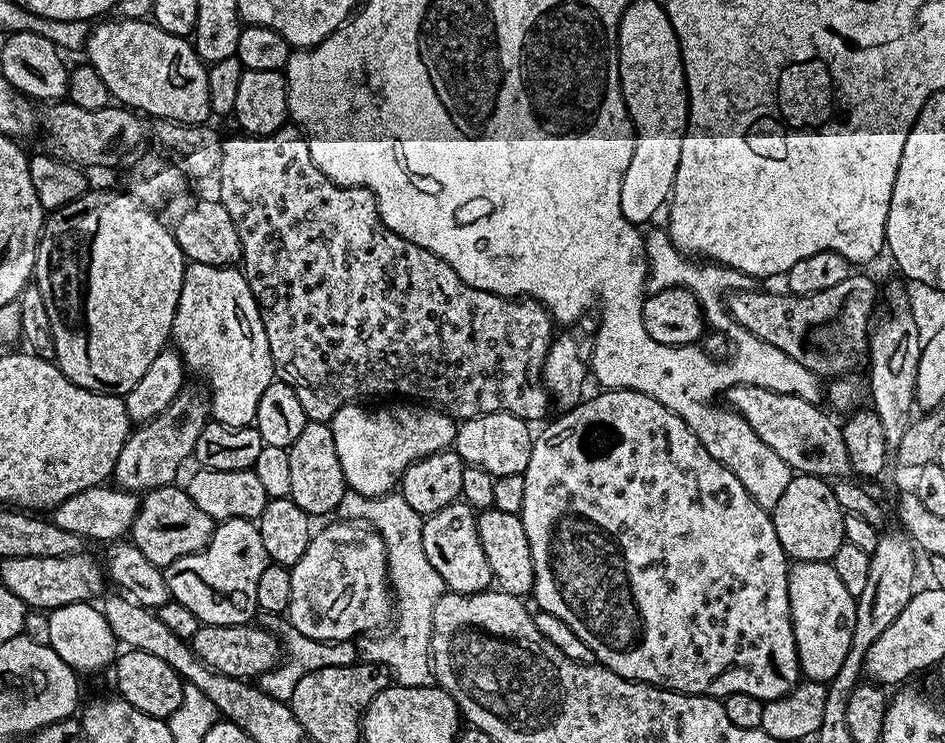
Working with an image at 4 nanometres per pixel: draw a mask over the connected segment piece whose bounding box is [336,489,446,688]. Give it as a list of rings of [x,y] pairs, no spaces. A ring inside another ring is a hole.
[[[352,489],[344,492],[336,514],[341,521],[368,525],[381,536],[386,546],[388,583],[394,597],[394,619],[383,634],[364,636],[357,641],[359,659],[363,663],[380,664],[388,669],[397,685],[405,688],[429,687],[434,680],[431,653],[434,606],[444,597],[446,589],[442,574],[430,566],[422,546],[425,517],[420,516],[418,510],[414,510],[414,506],[410,506],[410,502],[399,494],[368,496]]]

